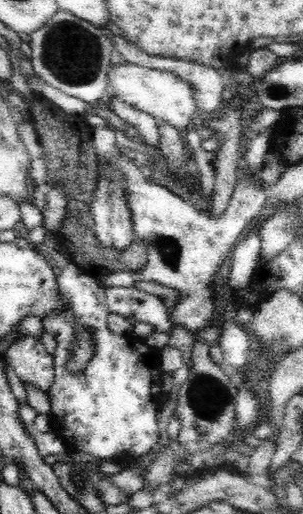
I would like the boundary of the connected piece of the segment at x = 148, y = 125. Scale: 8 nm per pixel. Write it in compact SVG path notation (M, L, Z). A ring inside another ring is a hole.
M116 95L111 97L111 111L118 115L120 119L123 119L126 124L130 124L138 129L138 140L143 141L143 144L160 150L162 141L159 127L157 126L158 121L155 117L134 108L134 106L122 101Z

